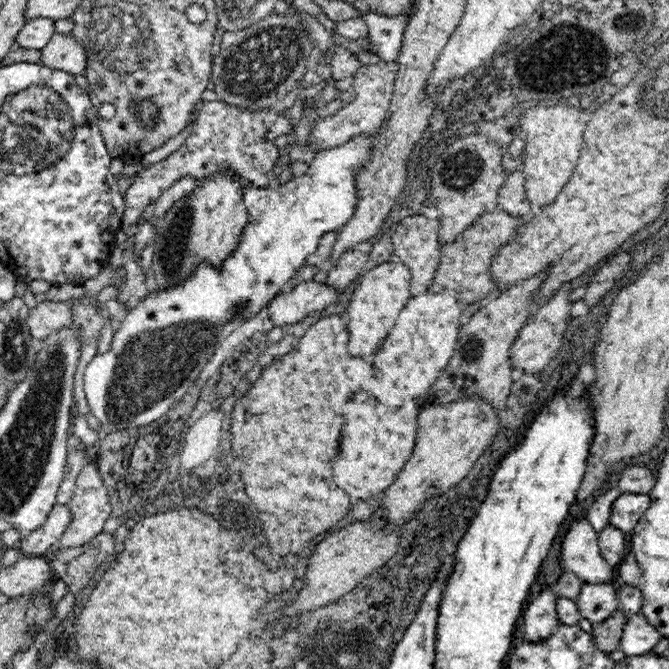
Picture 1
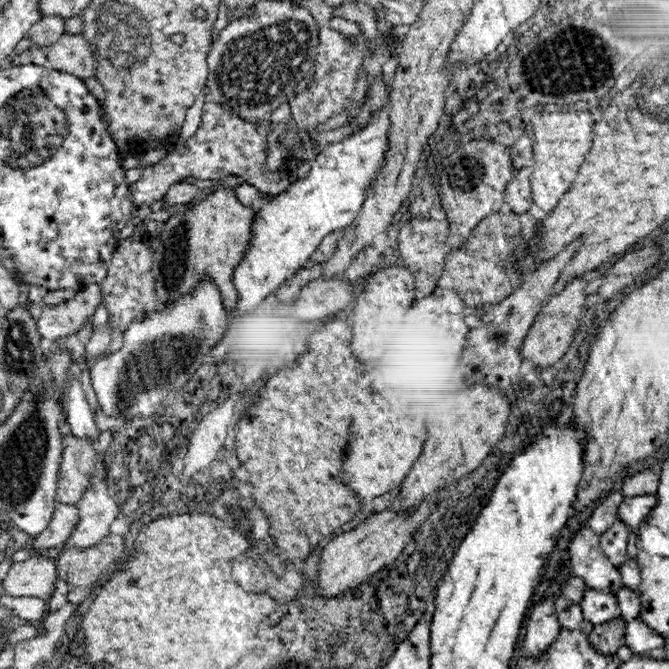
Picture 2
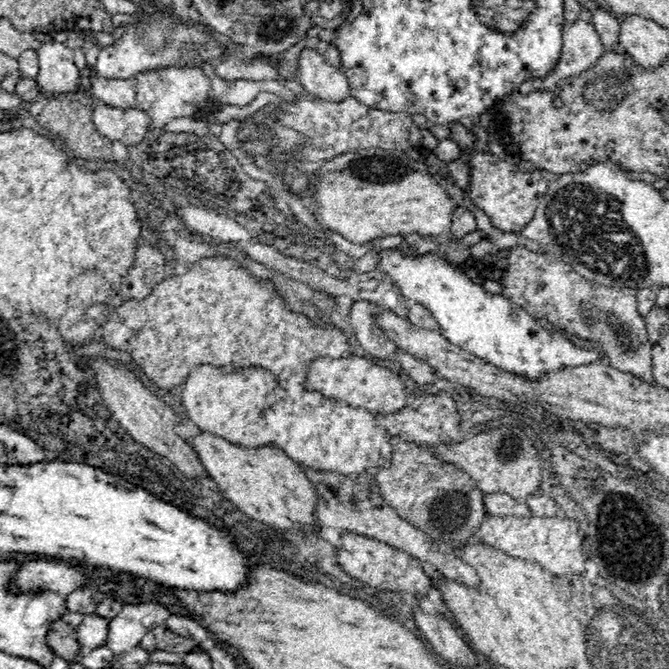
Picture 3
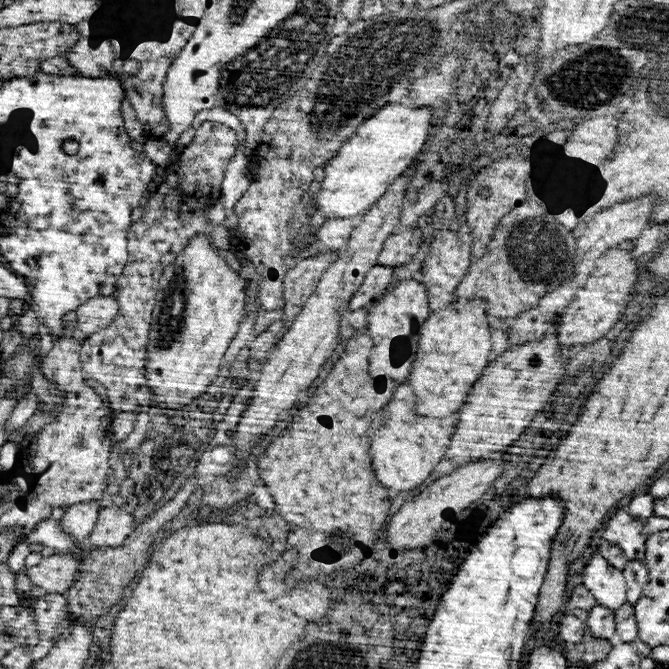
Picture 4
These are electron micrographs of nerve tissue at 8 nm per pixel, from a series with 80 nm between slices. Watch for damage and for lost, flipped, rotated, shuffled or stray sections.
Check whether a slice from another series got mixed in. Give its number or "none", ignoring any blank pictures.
none

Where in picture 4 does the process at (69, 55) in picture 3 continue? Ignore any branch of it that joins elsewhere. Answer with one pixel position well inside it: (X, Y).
(57, 574)

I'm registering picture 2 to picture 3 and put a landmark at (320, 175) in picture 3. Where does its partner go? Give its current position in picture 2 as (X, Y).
(174, 329)

